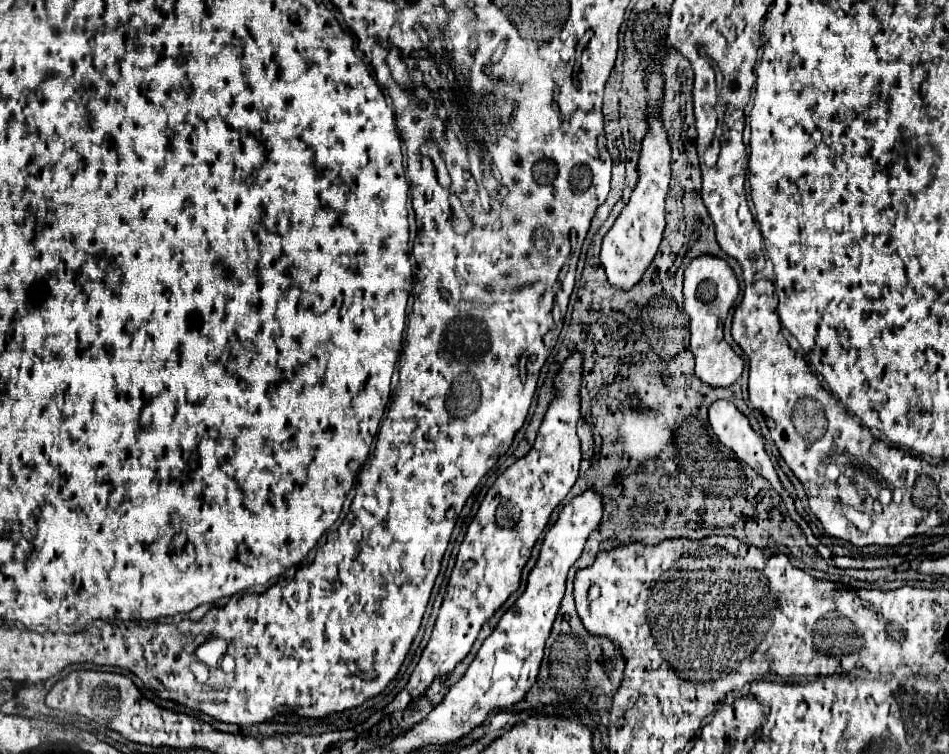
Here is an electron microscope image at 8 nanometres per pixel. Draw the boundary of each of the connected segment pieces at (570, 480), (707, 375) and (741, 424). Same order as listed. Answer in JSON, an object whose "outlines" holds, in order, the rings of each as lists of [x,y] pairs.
{"outlines":[[[[572,352],[564,364],[560,366],[556,378],[554,378],[554,390],[556,390],[556,398],[550,402],[550,408],[538,428],[538,436],[536,442],[532,446],[532,450],[516,460],[502,476],[498,476],[498,480],[494,482],[494,486],[488,490],[486,498],[480,504],[480,510],[476,514],[476,518],[472,520],[472,524],[468,526],[468,532],[460,544],[460,552],[456,558],[456,566],[450,574],[450,582],[446,586],[446,594],[444,594],[444,602],[442,608],[438,612],[436,624],[432,628],[430,640],[426,644],[426,648],[422,650],[420,662],[416,664],[404,692],[400,692],[382,712],[390,714],[394,710],[404,710],[410,702],[414,702],[416,698],[420,698],[432,684],[434,678],[438,676],[448,676],[456,664],[460,660],[466,658],[466,654],[470,652],[474,640],[478,638],[478,632],[482,628],[482,624],[508,600],[508,596],[512,592],[518,590],[520,586],[520,574],[522,568],[526,566],[532,546],[538,540],[540,532],[544,530],[544,526],[548,524],[548,518],[552,514],[552,510],[566,498],[566,494],[570,492],[570,488],[574,486],[576,478],[578,478],[578,466],[580,466],[580,440],[576,436],[576,422],[580,420],[580,378],[582,378],[582,352]]],[[[708,254],[698,256],[688,264],[684,272],[684,310],[690,316],[690,348],[696,358],[698,378],[710,386],[730,386],[740,378],[744,370],[742,358],[730,348],[722,334],[722,322],[726,320],[738,290],[738,280],[728,262],[722,258]]],[[[718,400],[718,402],[714,402],[714,404],[710,406],[710,414],[708,414],[708,418],[710,418],[710,426],[712,426],[712,430],[716,432],[716,436],[720,438],[720,442],[722,442],[724,446],[728,446],[728,448],[730,448],[730,450],[732,450],[742,462],[748,462],[748,466],[752,466],[758,474],[764,474],[764,478],[770,480],[772,488],[782,496],[782,500],[784,500],[784,504],[786,504],[786,510],[788,510],[790,518],[802,528],[802,532],[804,532],[806,538],[808,538],[808,544],[816,548],[820,542],[818,542],[816,536],[812,534],[810,526],[808,526],[808,524],[802,520],[802,516],[796,512],[796,508],[794,508],[794,500],[792,500],[790,494],[784,490],[784,486],[782,486],[782,482],[780,482],[780,478],[778,478],[778,474],[776,474],[776,470],[774,470],[774,466],[772,466],[772,460],[770,460],[770,456],[768,456],[766,450],[764,450],[764,442],[762,442],[762,438],[752,430],[748,418],[736,408],[734,402],[728,402],[728,400]]]]}

